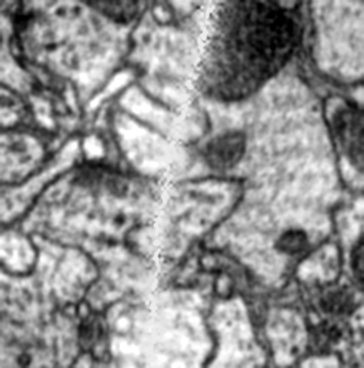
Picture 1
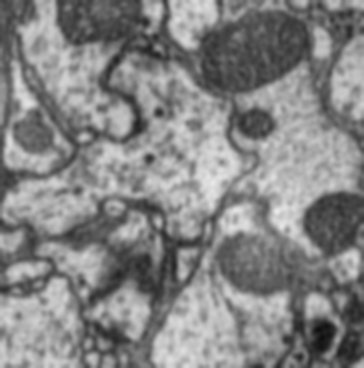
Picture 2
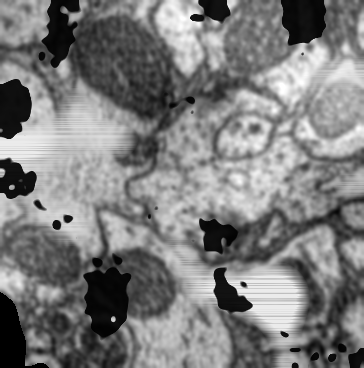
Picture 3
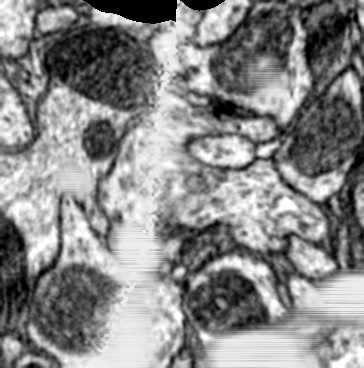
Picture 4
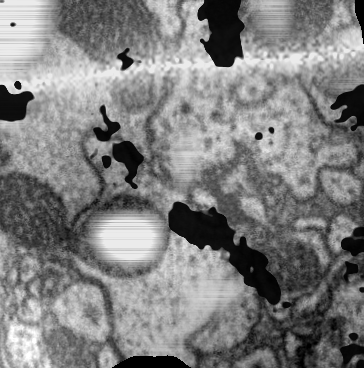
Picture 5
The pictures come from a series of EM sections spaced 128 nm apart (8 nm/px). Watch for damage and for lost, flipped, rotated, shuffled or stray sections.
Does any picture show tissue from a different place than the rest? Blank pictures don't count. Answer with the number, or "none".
none

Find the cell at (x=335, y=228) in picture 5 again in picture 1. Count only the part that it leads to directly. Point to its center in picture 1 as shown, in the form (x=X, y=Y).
(x=15, y=252)

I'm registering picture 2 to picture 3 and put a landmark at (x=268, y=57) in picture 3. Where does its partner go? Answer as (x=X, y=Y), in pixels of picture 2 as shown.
(x=99, y=30)

